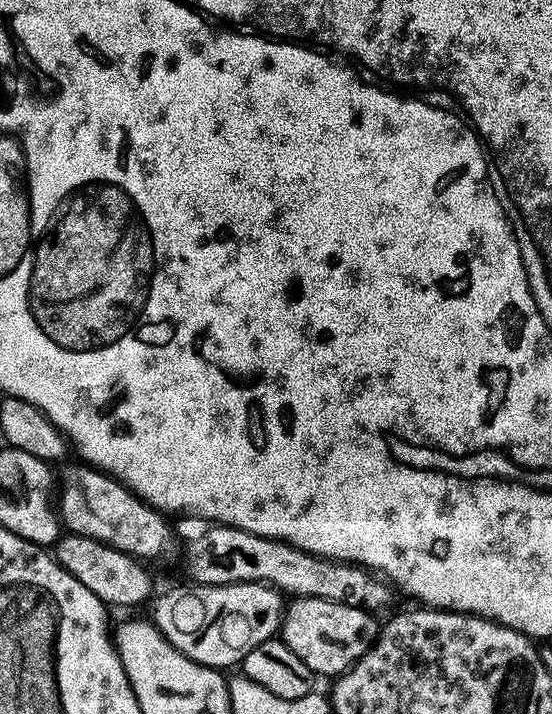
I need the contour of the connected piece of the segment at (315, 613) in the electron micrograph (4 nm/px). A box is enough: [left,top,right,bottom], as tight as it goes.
[282,599,378,678]

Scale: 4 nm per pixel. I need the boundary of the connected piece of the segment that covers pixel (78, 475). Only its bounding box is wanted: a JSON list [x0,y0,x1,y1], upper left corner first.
[60,462,180,562]

